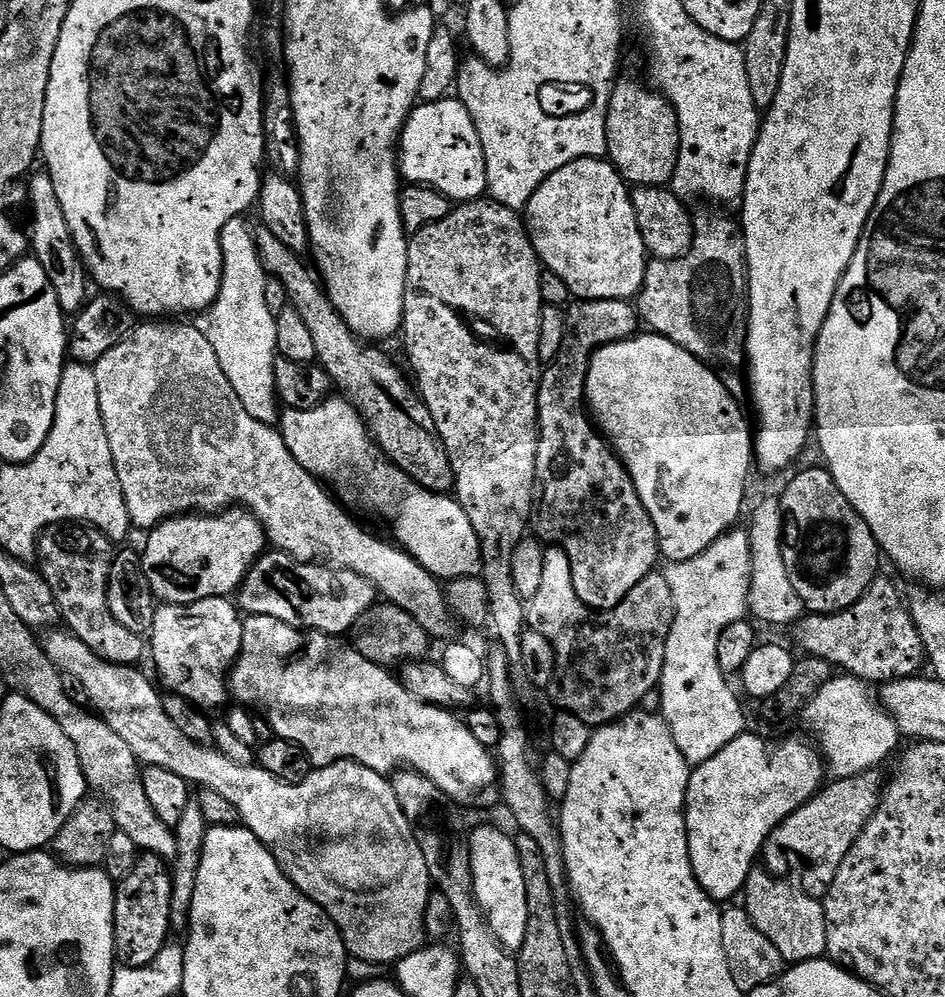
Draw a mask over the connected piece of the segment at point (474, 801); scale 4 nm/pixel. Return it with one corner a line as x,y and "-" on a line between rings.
248,616
244,620
244,629
242,630
242,650
230,673
230,692
237,705
251,710
263,723
265,720
272,727
271,735
273,737
297,744
311,758
316,768
325,768
331,764
337,764
340,760
352,760
355,764
361,764
381,774
391,774
405,768
430,778
430,782
434,782
434,786
438,786
438,790
442,790
442,794
449,796
457,806
463,806
465,809
467,809
466,807
488,808
492,803
497,803
500,800
500,786
493,753
474,739
474,734
470,734
467,723
461,717
459,720
456,717
459,715
455,711
430,706
426,702
418,702
418,698
414,698
414,694
406,691
400,684
399,679
393,673
391,676
388,672
391,671
387,667
362,658
362,654
358,654
358,650
343,639
328,636
324,632
310,632
303,628
295,628
286,622
278,622
278,618

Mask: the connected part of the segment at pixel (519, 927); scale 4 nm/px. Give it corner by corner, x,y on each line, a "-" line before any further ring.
500,828
471,829
467,837
472,890
480,911
488,918
488,925
503,948
519,950
526,938
526,881
522,879
522,862
518,862
516,841

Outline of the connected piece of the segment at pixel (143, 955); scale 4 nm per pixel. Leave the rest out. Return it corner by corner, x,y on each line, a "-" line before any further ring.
141,855
124,880
119,881
114,906
114,938
116,958
125,968
141,968
154,958
169,943
171,926
172,873
162,858

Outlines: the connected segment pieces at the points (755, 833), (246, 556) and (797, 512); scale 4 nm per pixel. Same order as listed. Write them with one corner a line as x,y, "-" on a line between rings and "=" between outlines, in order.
745,734
734,738
734,742
730,742
722,750
718,750
718,754
714,754
714,758
710,758
706,762
695,765
691,769
688,778
688,789
686,790
686,802
684,803
684,817
686,818
686,834
688,835
688,857
692,863
694,870
694,878
698,878
698,882
702,886
704,893
712,900
717,902
732,902
732,900
741,895
744,890
746,878
750,875
754,865
757,863
758,857
763,853
764,843
768,840
768,836
776,829
790,814
794,814
794,810
798,810
804,805
810,797
816,795
820,791
826,780
826,761
817,745
798,737
792,736
789,740
763,740
760,736
751,736
=
239,506
215,514
173,516
151,529
147,536
142,551
146,582
150,582
157,601
164,604
193,604
211,596
231,597
253,562
266,551
266,533
260,519
=
819,467
802,469
785,486
784,493
779,493
780,509
784,511
784,549
782,550
782,558
786,558
786,574
790,574
790,583
794,585
794,590
798,590
798,598
802,598
805,609
809,613
827,614
830,612
845,612
850,606
854,606
854,602
858,602
858,598
862,598
862,594
866,594
868,587
876,581
876,577
881,571
880,560
882,561
882,553
880,551
880,545
876,543
874,534
870,530
870,526
866,526
866,522
860,517
858,510
854,510
854,506
850,506
846,494
842,494
842,490
838,490
838,486
831,474
828,473
827,467

